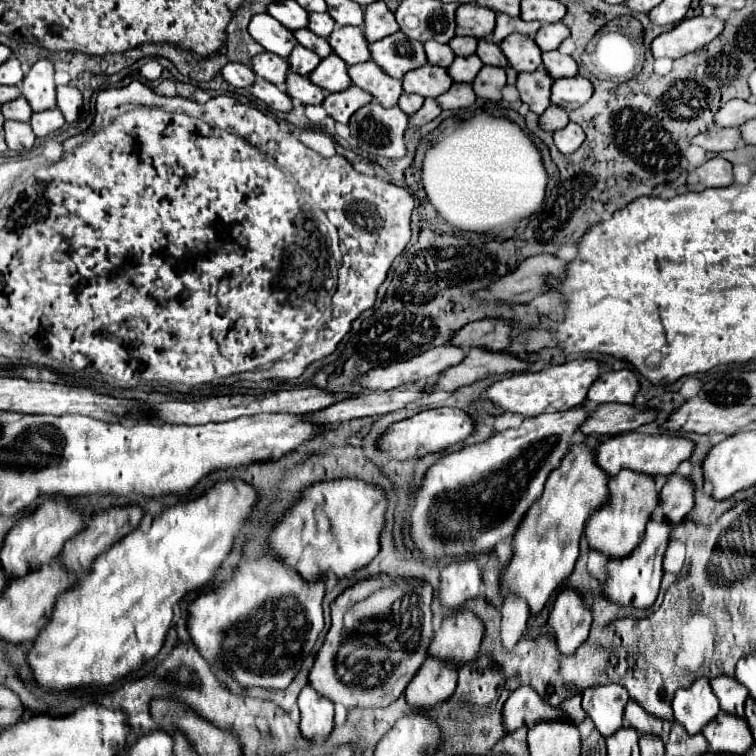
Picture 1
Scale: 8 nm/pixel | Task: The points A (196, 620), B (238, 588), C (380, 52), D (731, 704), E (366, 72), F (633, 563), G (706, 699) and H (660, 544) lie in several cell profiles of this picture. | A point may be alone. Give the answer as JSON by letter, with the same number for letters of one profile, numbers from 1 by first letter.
{"A":1,"B":1,"C":2,"D":3,"E":4,"F":5,"G":6,"H":5}

